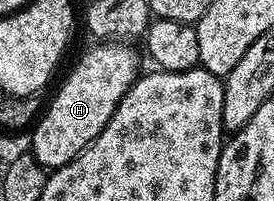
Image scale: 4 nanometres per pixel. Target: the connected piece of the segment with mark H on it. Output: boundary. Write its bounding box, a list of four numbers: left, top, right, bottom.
[29,43,140,171]

